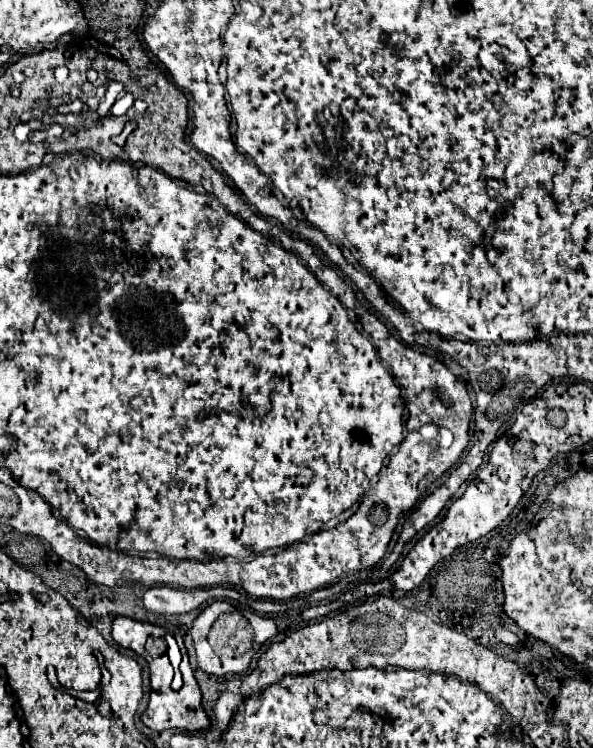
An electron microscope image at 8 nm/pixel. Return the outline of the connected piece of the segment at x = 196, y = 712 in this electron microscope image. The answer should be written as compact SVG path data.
M154 663L152 671L154 675L150 677L150 685L152 685L152 693L150 693L150 703L148 709L142 715L142 723L154 731L164 731L164 729L182 729L182 731L202 731L210 725L208 715L204 713L202 705L200 705L200 689L198 683L192 675L192 669L188 663L182 665L182 675L184 675L184 685L180 691L172 691L170 689L170 665L162 665L162 663Z

